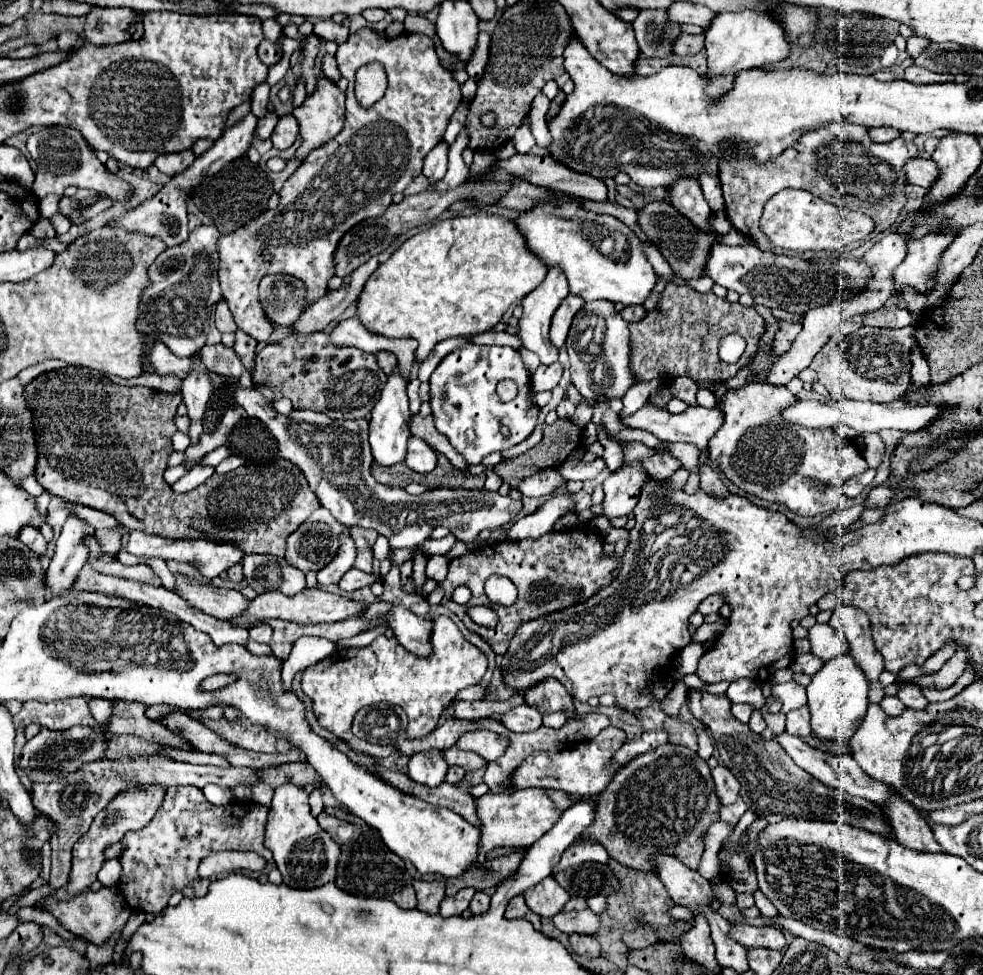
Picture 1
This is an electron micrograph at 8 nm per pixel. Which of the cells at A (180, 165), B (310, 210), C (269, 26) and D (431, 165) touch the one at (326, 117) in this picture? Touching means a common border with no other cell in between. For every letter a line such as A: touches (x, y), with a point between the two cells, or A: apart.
A: apart
B: touches (327, 140)
C: apart
D: apart

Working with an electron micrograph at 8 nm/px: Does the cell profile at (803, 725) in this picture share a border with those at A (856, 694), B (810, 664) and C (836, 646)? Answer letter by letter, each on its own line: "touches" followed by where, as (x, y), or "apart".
A: touches (810, 718)
B: apart
C: apart

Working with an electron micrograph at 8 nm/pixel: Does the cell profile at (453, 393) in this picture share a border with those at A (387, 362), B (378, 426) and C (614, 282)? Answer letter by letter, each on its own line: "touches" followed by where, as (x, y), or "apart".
A: apart
B: apart
C: apart

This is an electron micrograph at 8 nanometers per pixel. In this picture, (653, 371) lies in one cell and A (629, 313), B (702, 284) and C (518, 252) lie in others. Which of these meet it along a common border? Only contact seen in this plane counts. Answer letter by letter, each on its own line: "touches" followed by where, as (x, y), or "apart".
A: touches (638, 320)
B: touches (695, 290)
C: apart

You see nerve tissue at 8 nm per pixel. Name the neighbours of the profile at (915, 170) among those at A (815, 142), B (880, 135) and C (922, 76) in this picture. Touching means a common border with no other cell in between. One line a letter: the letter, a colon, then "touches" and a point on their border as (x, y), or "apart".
A: touches (904, 165)
B: apart
C: apart

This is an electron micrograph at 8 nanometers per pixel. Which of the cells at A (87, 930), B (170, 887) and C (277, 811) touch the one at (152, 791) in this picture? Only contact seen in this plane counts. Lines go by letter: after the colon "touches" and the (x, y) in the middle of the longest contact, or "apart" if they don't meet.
A: touches (81, 892)
B: touches (151, 818)
C: apart

